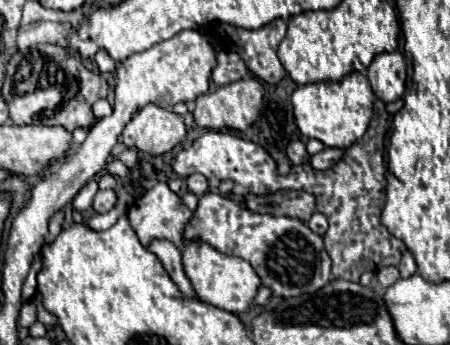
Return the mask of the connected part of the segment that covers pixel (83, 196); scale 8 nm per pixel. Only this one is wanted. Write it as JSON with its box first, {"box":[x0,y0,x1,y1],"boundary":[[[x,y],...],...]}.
{"box":[72,180,98,212],"boundary":[[[91,180],[74,198],[72,202],[73,210],[83,212],[91,207],[98,189],[98,182]]]}

